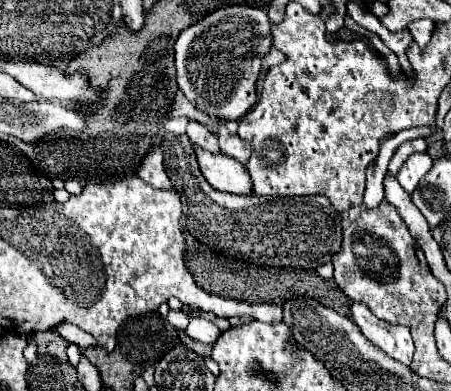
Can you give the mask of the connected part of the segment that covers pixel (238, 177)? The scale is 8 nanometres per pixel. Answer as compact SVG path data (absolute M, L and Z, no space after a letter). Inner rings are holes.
M200 147L194 149L200 171L214 189L234 195L252 195L252 179L242 163L226 155L210 155Z

